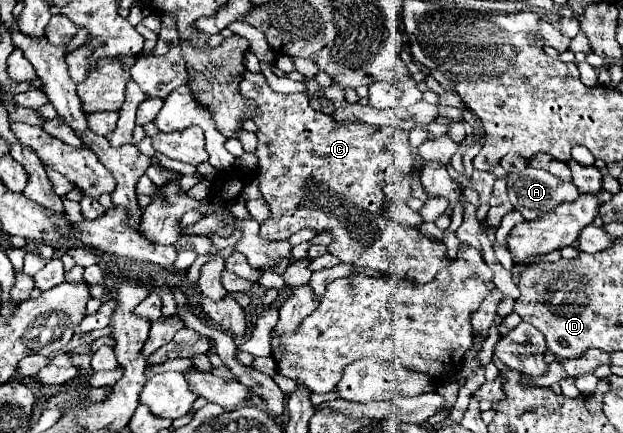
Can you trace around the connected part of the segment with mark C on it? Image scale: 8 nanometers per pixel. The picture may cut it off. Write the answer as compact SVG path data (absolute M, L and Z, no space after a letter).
M245 71L239 89L245 97L255 99L261 111L261 115L253 119L259 125L259 131L257 131L259 167L255 169L255 177L259 179L259 189L271 211L269 219L261 223L261 233L259 233L261 239L265 241L287 239L299 229L313 229L315 233L329 231L333 235L329 253L333 253L339 261L351 263L355 267L381 271L391 277L417 281L417 283L431 281L443 267L451 263L451 259L447 257L447 249L441 241L435 241L435 239L431 241L419 229L403 227L383 217L383 205L387 201L387 197L383 195L383 187L405 179L415 167L417 155L409 145L409 137L401 129L373 127L365 123L337 125L331 115L311 109L309 97L305 93L295 93L295 95L275 93L267 85L261 73L255 75Z

